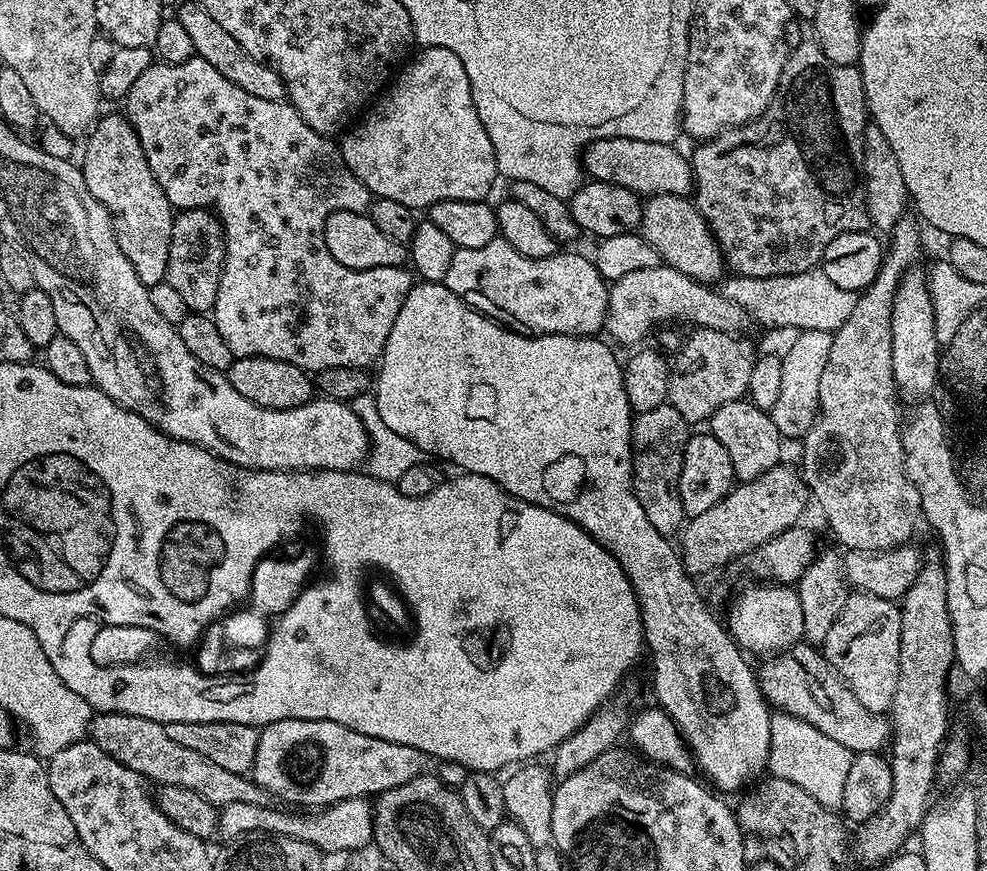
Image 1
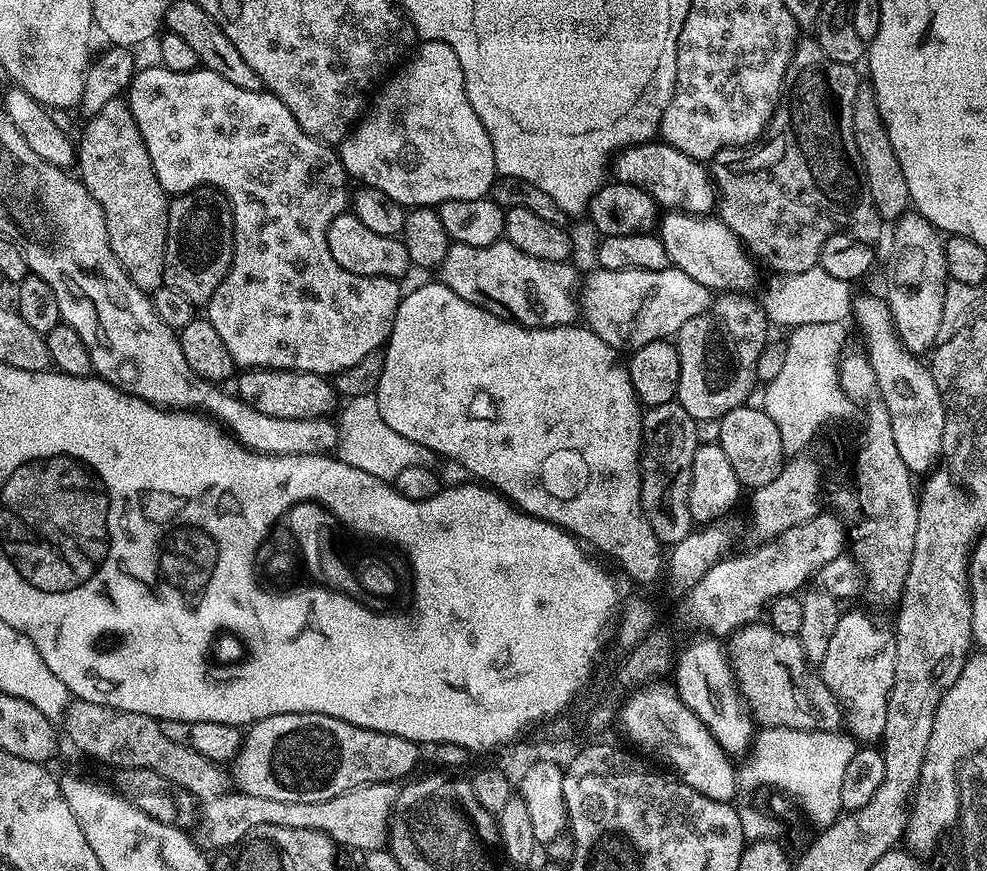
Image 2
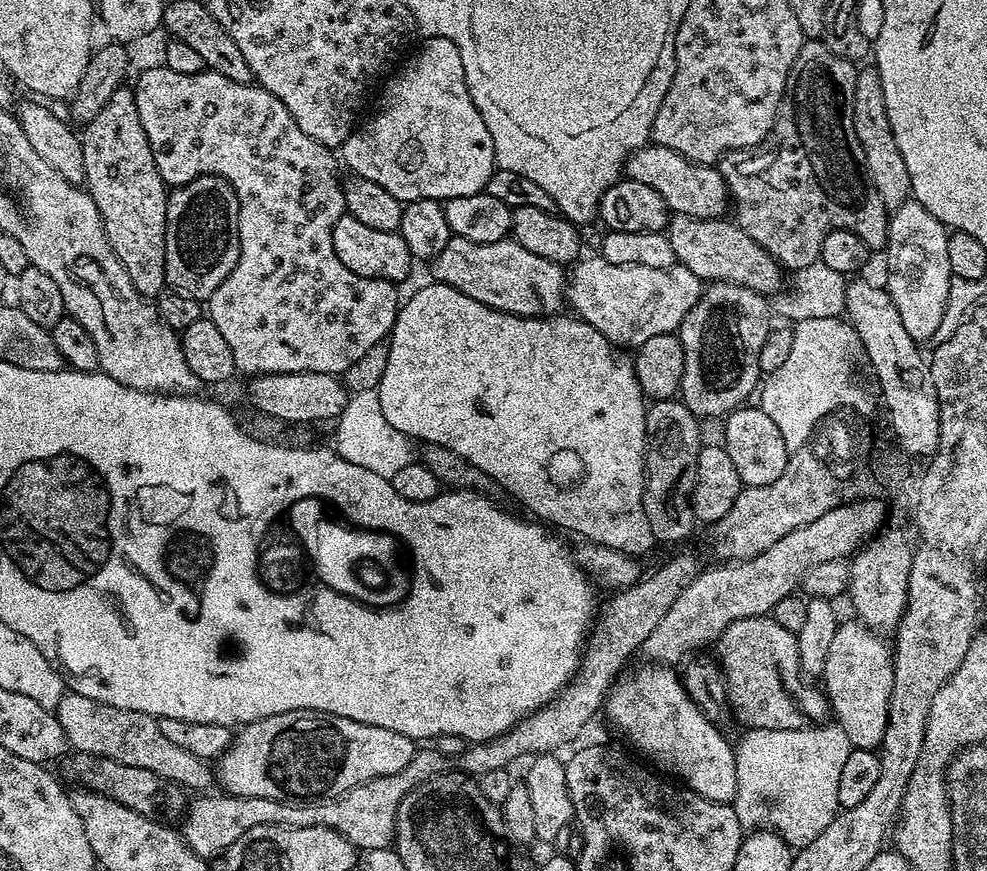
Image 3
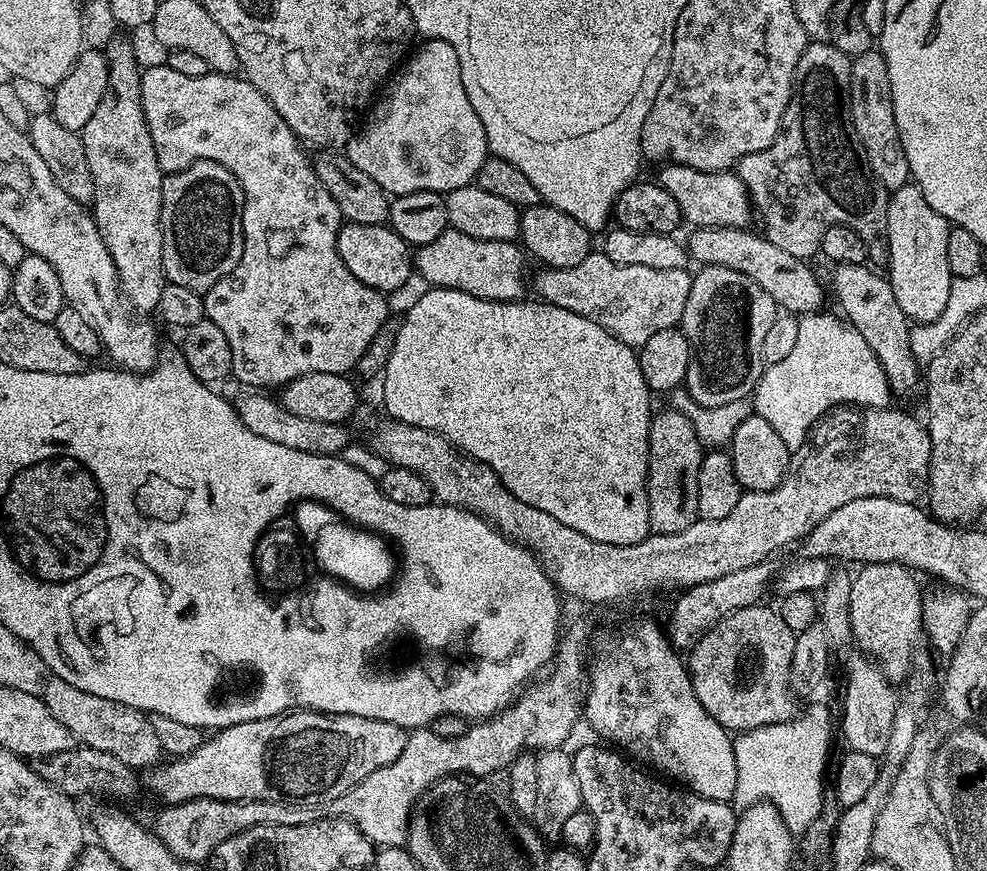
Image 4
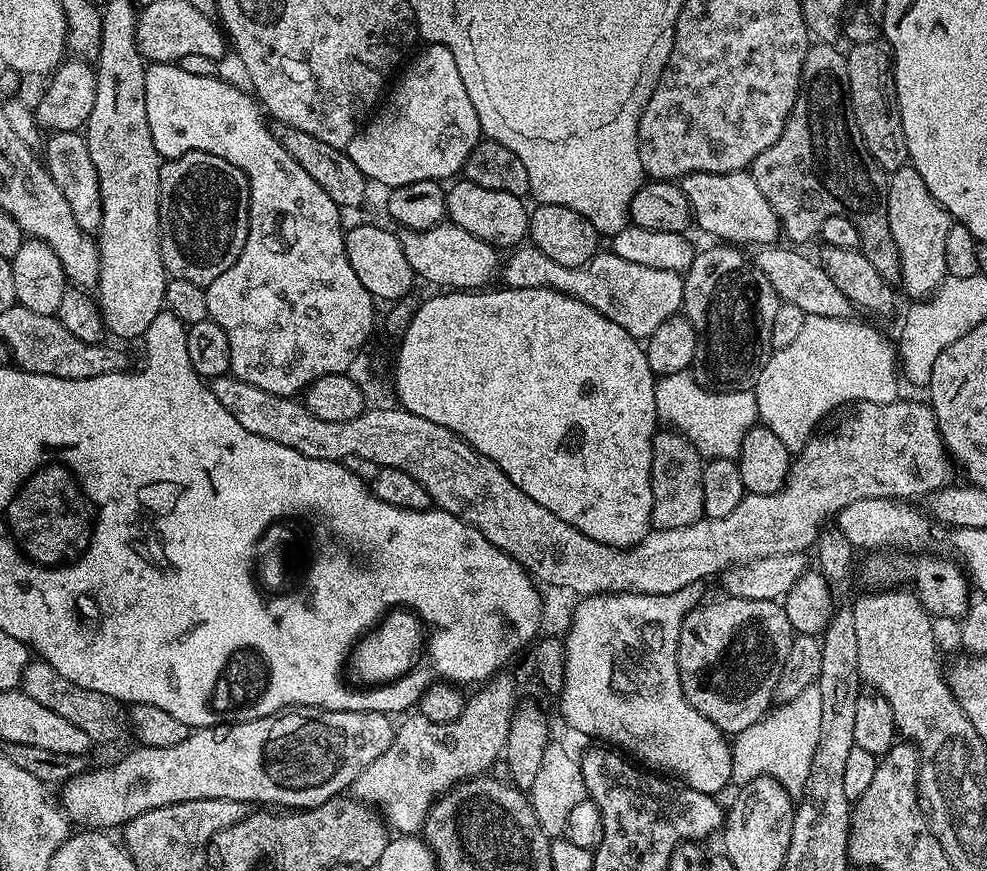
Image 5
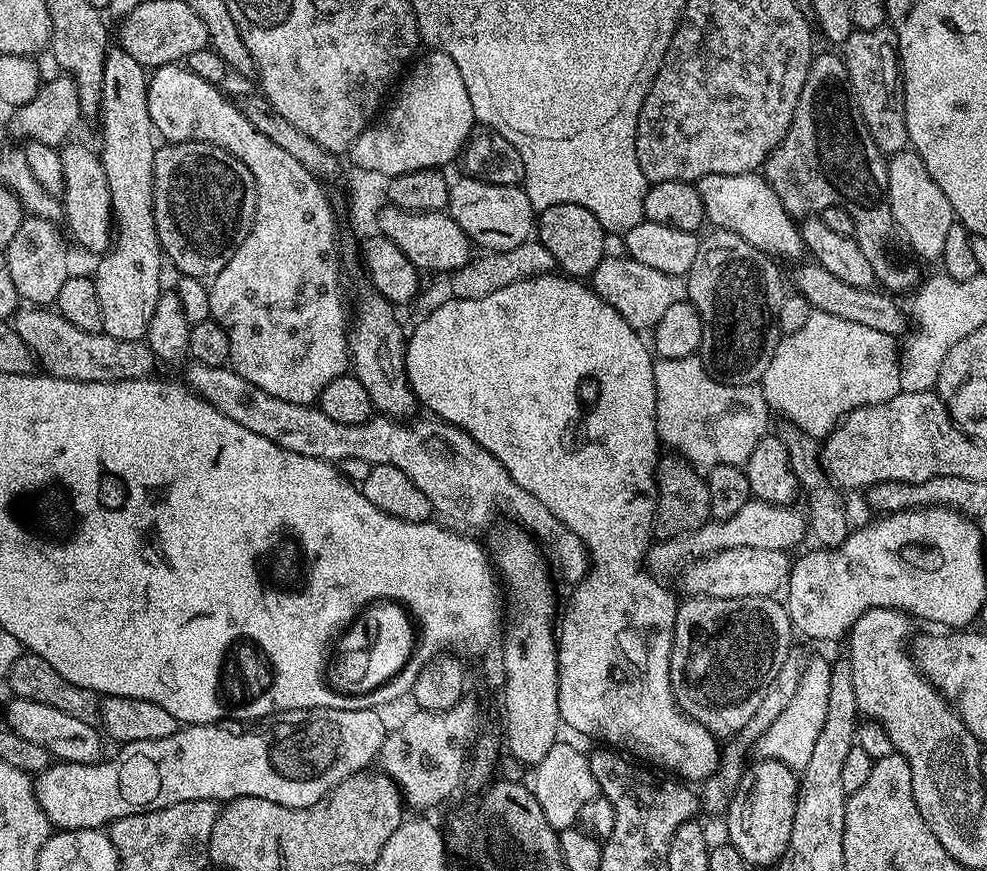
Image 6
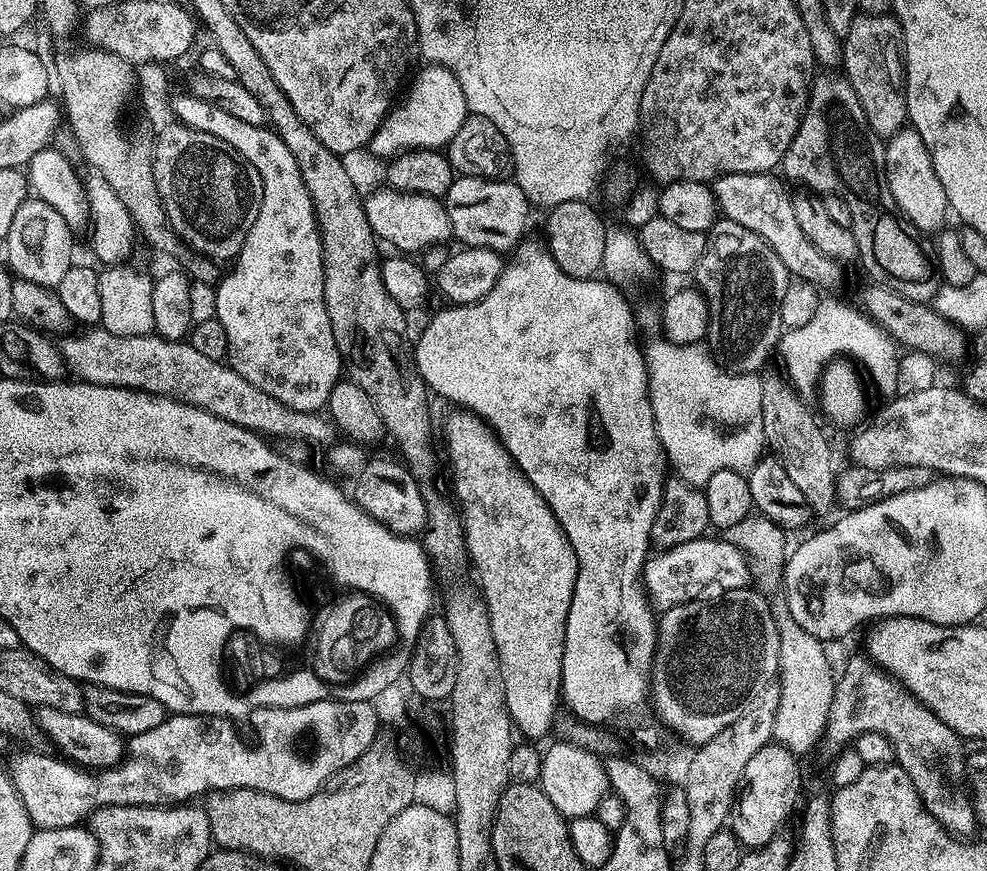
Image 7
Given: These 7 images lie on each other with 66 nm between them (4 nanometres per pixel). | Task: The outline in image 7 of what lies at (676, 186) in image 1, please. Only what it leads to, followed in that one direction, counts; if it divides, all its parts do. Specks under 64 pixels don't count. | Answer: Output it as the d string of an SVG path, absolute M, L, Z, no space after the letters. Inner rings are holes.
M735 172L716 177L710 187L716 198L719 215L730 222L738 222L738 226L744 226L768 243L774 254L782 258L782 266L786 266L789 277L817 286L834 283L840 276L841 265L819 252L806 238L806 234L802 234L794 214L792 196L783 188L785 185L774 177L767 172Z

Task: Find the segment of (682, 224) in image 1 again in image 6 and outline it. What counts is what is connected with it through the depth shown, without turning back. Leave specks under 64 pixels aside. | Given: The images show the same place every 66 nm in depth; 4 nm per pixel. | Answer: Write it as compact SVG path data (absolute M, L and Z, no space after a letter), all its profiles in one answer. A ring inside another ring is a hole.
M807 263L799 265L801 268L793 274L792 280L796 283L795 291L806 298L813 310L834 314L836 318L846 318L846 322L858 322L858 326L870 326L870 330L882 330L882 334L890 334L893 338L903 337L909 331L909 317L906 312L904 317L903 310L892 301L895 299L887 291L876 292L875 287L850 286L848 282L842 282L842 278L834 278L834 274L830 274L830 270L826 270L821 264Z

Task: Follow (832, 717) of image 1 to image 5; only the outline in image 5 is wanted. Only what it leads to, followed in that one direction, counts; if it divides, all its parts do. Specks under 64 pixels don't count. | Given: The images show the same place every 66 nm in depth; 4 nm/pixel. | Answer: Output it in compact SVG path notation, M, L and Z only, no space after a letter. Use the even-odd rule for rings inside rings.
M737 596L723 599L713 604L701 603L685 614L680 627L678 662L686 673L688 701L725 734L735 734L746 730L746 726L754 726L773 707L776 683L782 666L786 666L786 654L790 654L794 633L783 603Z

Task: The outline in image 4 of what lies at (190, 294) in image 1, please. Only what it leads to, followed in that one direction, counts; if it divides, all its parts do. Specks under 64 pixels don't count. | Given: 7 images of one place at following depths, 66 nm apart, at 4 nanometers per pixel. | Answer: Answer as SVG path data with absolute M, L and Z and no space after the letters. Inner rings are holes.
M199 160L187 164L182 170L169 172L162 182L162 266L167 283L186 286L186 290L194 290L201 294L208 291L234 266L238 266L238 258L242 258L244 249L244 231L242 230L242 210L244 209L244 191L217 160Z

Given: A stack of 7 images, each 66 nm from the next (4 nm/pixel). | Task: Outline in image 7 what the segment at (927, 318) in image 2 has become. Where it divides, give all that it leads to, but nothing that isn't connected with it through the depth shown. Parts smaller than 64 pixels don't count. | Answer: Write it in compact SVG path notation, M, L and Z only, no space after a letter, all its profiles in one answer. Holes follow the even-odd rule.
M906 126L894 136L887 137L884 165L886 182L890 186L890 194L894 194L897 213L907 220L917 233L939 233L945 227L944 219L950 216L946 190L942 190L942 182L938 182L938 174L934 174L934 162L930 162L930 154L922 138L910 126Z

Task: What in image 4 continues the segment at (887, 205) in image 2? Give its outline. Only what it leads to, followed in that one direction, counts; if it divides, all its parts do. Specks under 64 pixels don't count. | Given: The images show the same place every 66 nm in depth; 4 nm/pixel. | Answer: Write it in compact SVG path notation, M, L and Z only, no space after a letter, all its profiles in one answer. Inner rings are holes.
M879 50L851 57L850 114L854 130L862 142L862 150L870 162L870 170L886 189L901 188L909 183L906 150L902 150L902 138L898 134L898 122L894 122L894 102L890 94L890 70L886 70L886 58Z

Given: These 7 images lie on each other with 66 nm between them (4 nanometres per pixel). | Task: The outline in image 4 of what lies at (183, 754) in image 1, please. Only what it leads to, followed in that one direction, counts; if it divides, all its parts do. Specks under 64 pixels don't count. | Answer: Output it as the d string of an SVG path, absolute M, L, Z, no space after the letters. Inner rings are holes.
M54 675L45 679L42 699L50 714L70 730L73 741L114 754L135 770L146 770L161 763L162 749L151 719L134 706L110 702L110 698L98 698L98 694L86 694L86 690L78 690L78 686L70 686L70 682Z

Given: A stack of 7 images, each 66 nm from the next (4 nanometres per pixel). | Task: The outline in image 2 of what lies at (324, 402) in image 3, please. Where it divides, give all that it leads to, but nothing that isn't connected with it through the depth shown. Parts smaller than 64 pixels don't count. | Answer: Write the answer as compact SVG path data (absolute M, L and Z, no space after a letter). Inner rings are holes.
M246 368L235 377L235 384L235 395L240 397L242 403L251 404L254 410L258 410L258 414L270 414L270 418L316 420L327 417L328 411L332 407L335 409L338 404L336 390L329 377L302 370Z

